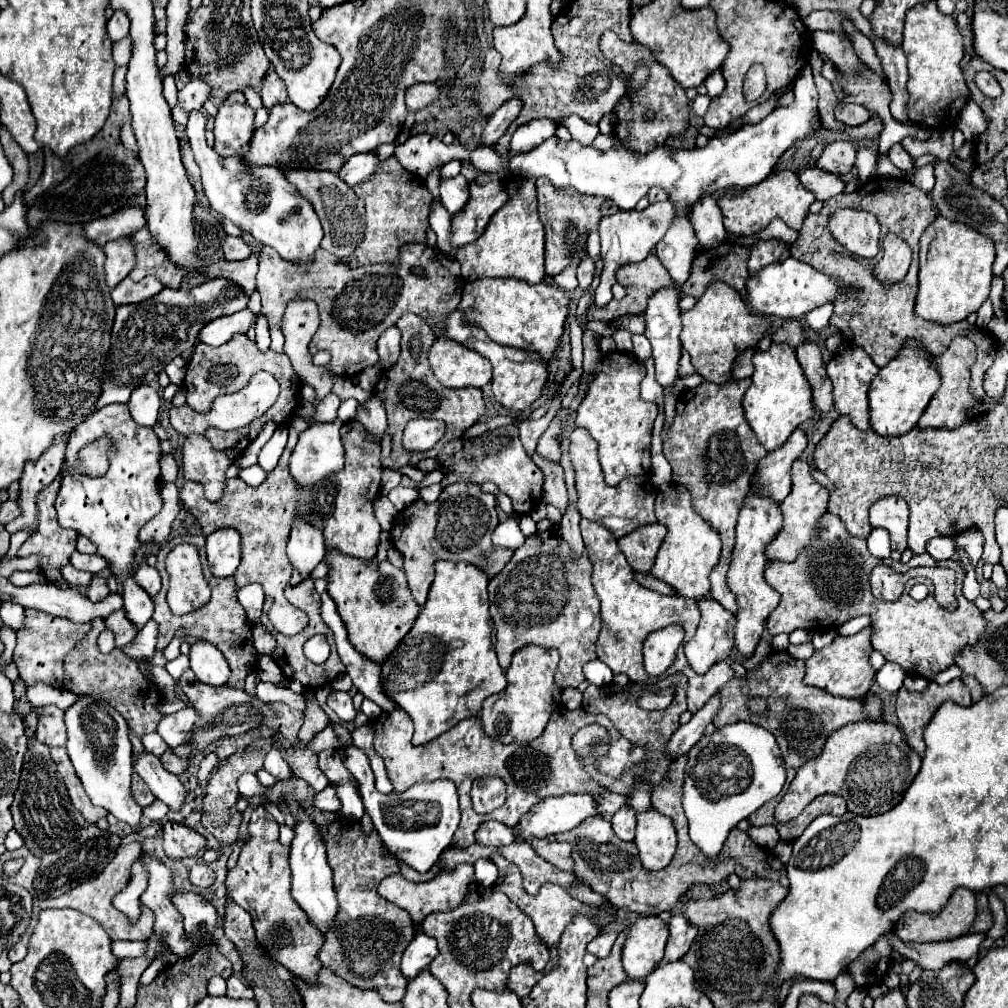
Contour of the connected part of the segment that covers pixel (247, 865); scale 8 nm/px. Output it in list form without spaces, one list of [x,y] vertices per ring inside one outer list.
[[[260,805],[252,811],[248,823],[248,841],[242,845],[238,865],[226,877],[226,895],[252,915],[252,925],[256,931],[256,941],[266,949],[266,953],[280,965],[284,965],[292,975],[296,975],[306,985],[314,985],[322,963],[318,961],[318,949],[324,945],[324,937],[310,925],[306,913],[290,895],[290,851],[278,841],[276,819]]]

